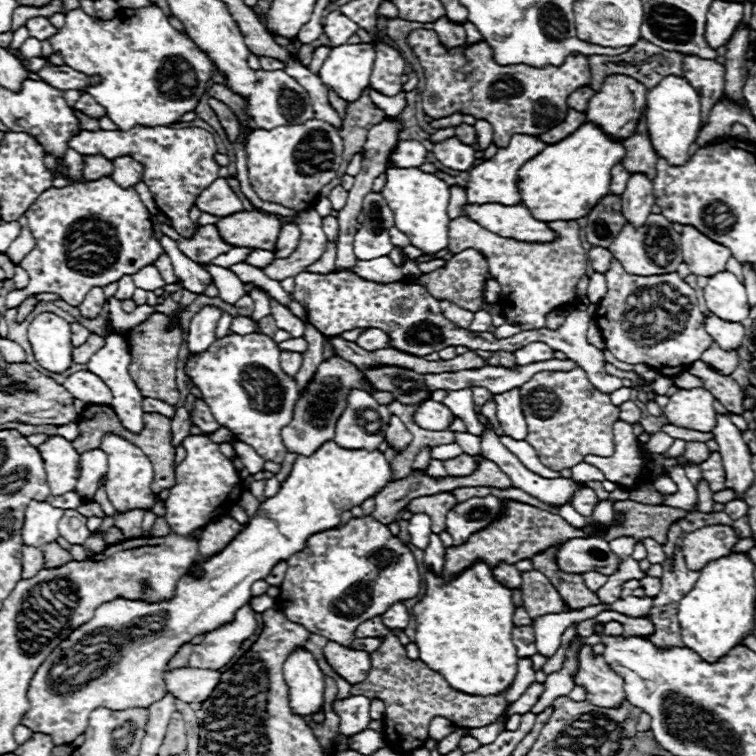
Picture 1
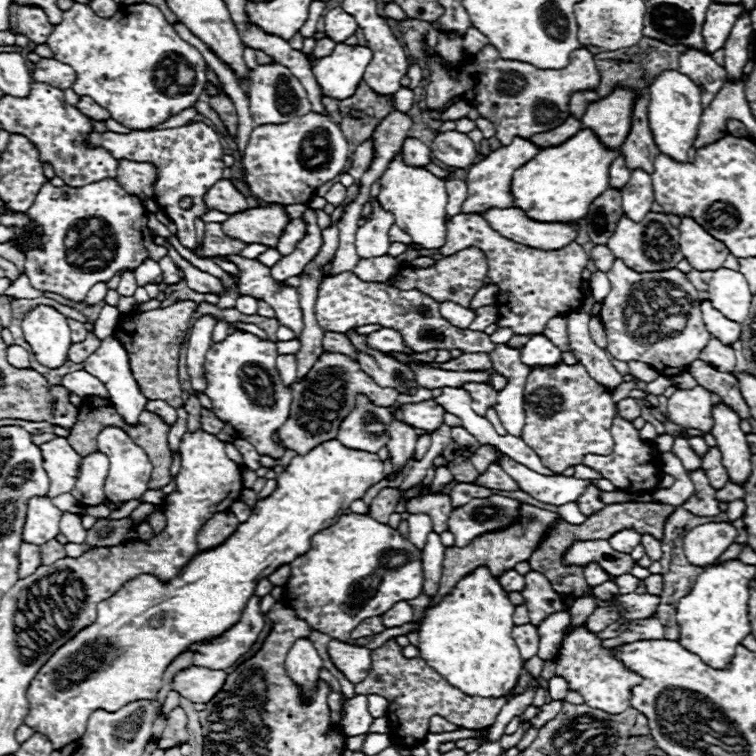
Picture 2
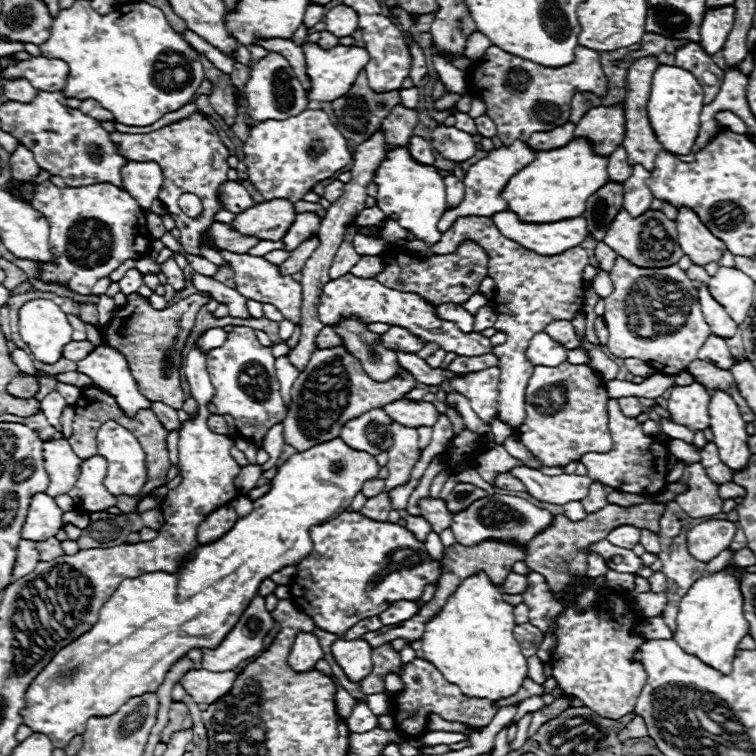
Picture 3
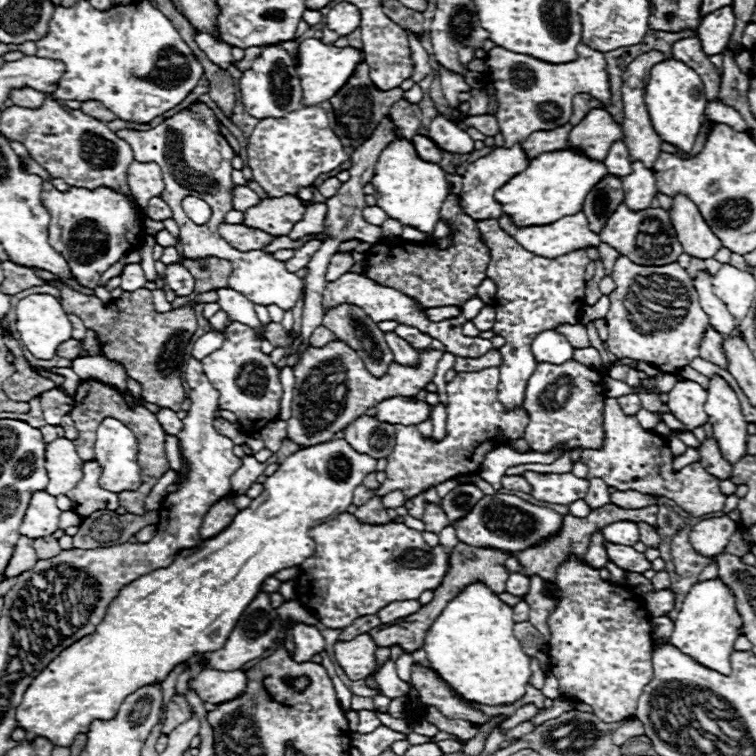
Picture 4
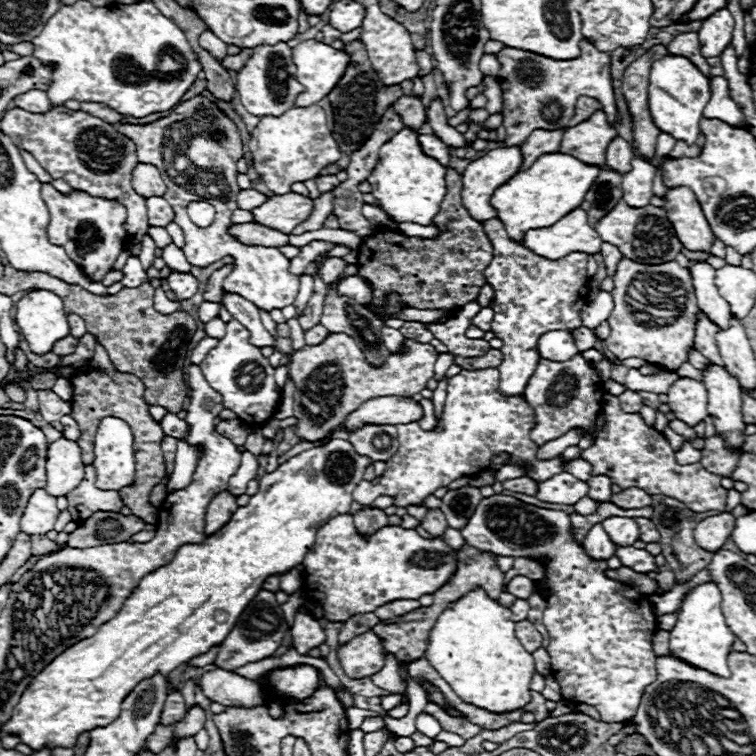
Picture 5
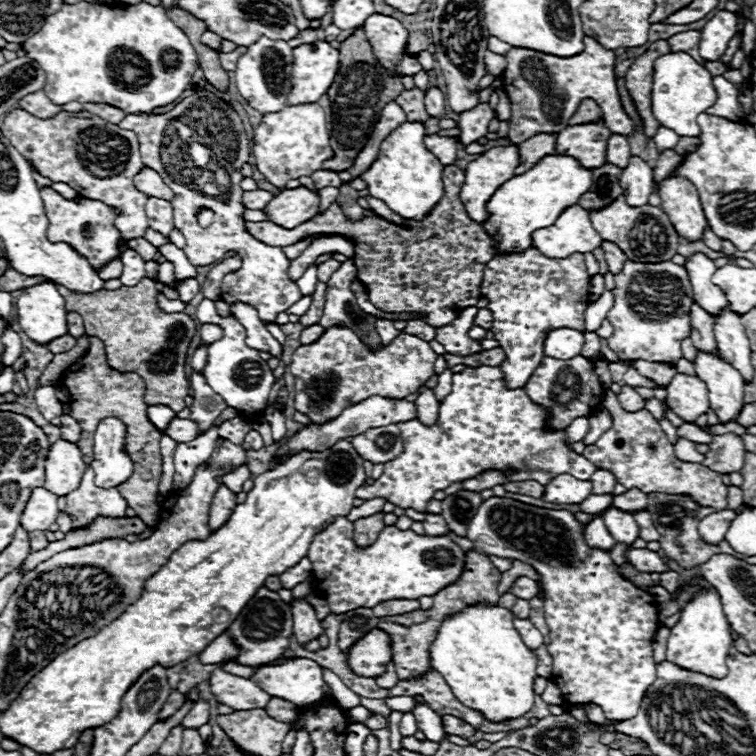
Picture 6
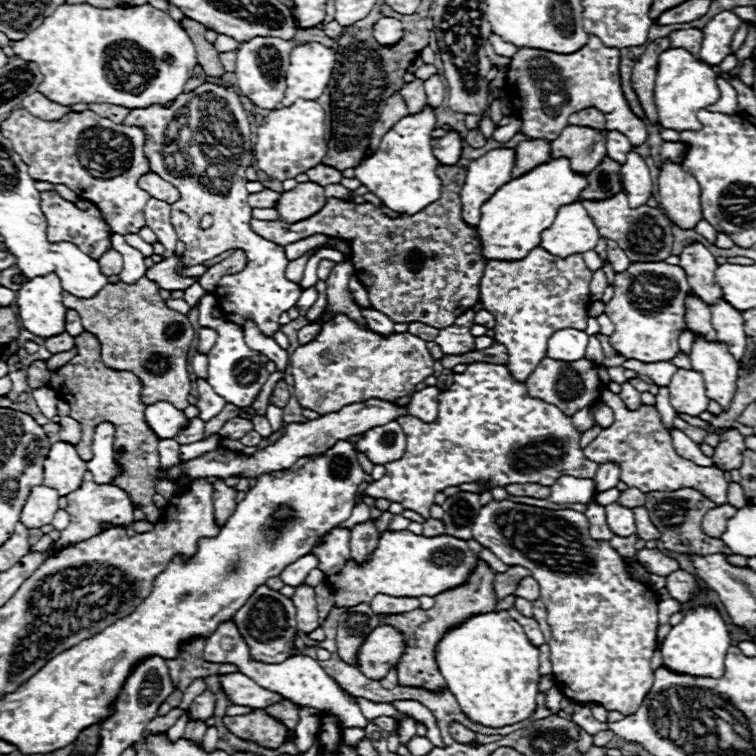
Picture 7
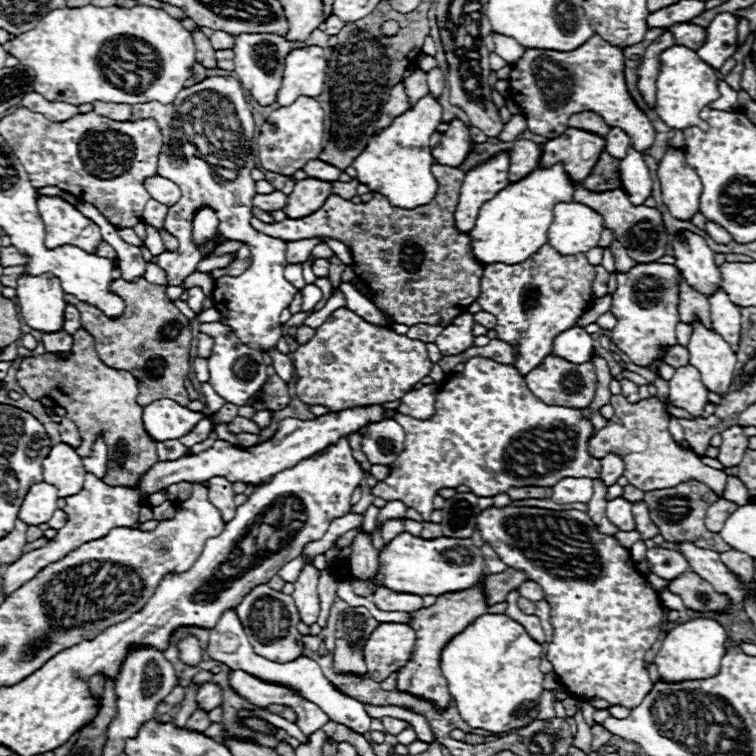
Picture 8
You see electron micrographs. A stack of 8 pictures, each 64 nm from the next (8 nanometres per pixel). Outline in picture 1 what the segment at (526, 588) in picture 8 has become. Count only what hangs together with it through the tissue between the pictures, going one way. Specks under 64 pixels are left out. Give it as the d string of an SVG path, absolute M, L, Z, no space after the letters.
M500 564L500 566L494 568L492 572L494 572L494 578L496 578L498 582L502 582L502 586L510 586L510 590L520 588L520 584L522 584L522 576L520 576L520 572L514 568L514 564Z

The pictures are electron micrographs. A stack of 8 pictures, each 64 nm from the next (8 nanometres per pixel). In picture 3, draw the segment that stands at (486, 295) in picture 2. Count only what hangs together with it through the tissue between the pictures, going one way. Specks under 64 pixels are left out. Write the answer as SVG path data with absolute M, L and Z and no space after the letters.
M476 292L476 294L474 294L474 296L464 304L464 308L474 316L482 306L486 306L486 302L488 302L488 300L486 300L482 294L478 294L478 292Z

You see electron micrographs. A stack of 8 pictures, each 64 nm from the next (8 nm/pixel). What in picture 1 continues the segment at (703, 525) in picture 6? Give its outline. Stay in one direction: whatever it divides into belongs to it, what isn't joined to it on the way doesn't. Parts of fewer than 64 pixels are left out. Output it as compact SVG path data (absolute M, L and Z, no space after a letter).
M712 524L698 528L686 534L682 542L686 566L690 570L702 570L708 562L728 556L736 542L738 542L738 534L732 526Z

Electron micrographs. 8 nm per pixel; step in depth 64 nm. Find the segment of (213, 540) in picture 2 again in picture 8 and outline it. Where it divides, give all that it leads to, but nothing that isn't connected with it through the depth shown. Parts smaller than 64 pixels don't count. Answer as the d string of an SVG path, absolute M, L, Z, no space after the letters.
M216 476L216 478L210 478L206 482L206 488L208 488L208 494L210 494L210 502L222 512L222 518L224 520L230 520L236 512L236 504L234 504L234 490L232 490L232 484L222 478L222 476Z

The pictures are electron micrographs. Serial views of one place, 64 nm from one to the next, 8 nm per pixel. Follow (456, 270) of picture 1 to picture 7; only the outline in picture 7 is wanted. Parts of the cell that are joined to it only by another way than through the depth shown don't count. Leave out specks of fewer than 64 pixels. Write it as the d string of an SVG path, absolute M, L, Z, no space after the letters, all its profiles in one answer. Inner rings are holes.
M438 166L438 178L442 182L442 198L412 216L390 218L372 202L352 204L328 198L318 214L294 224L294 242L314 234L346 240L354 252L356 276L368 290L370 304L376 310L384 312L392 322L422 322L446 328L458 314L464 314L480 300L480 278L488 260L480 254L476 226L468 226L460 218L460 188L464 186L466 170L460 166ZM252 218L250 222L252 230L258 232L260 236L268 238L268 240L274 240L276 244L288 244L288 224L286 222L266 222L266 220L256 220Z

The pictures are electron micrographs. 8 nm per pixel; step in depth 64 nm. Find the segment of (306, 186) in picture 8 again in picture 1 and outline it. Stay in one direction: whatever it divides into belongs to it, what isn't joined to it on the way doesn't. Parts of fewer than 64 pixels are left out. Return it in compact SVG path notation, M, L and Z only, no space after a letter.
M244 210L224 216L216 226L224 242L258 250L274 250L282 228L276 214L260 210Z

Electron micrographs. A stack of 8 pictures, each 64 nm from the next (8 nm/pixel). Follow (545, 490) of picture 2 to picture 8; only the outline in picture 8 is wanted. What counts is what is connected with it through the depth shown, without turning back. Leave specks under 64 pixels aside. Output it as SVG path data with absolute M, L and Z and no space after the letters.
M564 478L554 488L552 500L558 504L588 502L592 498L592 480L590 478Z

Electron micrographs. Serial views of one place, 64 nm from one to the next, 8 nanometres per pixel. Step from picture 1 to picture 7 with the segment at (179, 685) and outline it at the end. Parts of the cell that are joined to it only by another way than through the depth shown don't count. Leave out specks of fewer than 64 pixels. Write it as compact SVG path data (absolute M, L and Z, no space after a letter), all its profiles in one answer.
M242 672L222 674L220 676L220 684L222 684L224 692L228 694L228 698L234 704L240 704L240 706L250 706L250 708L264 710L270 704L286 700L278 692L272 692L272 690L266 690L266 688L258 686L252 678L244 676Z

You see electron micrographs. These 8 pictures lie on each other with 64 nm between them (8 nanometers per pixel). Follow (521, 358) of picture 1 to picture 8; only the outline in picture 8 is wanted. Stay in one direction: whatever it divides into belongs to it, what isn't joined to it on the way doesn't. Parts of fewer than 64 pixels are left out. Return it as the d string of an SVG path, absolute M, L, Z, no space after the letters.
M570 328L554 338L554 356L560 356L568 362L582 364L588 362L594 350L594 338L584 328Z

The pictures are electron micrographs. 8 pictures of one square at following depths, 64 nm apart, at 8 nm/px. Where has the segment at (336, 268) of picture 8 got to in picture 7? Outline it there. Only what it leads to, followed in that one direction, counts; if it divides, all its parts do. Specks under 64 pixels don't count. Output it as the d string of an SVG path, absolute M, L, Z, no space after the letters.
M336 262L336 266L330 270L328 276L328 306L332 308L332 316L338 312L348 314L350 318L358 320L360 324L366 324L366 320L362 318L358 306L350 300L348 294L348 280L354 274L354 266L352 262Z

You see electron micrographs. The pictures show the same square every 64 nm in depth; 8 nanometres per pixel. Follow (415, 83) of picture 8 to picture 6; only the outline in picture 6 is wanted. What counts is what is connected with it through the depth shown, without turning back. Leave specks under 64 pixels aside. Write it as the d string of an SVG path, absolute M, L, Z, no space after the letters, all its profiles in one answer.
M412 88L412 90L404 90L396 102L400 102L402 110L406 112L406 120L414 122L414 120L420 120L420 122L426 122L430 116L424 108L424 92L420 88Z

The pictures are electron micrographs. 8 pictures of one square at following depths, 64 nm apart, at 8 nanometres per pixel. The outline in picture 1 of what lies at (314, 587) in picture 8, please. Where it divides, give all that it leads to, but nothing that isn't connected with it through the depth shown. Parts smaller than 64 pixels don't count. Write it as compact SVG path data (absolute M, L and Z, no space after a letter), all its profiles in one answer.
M306 648L294 650L284 662L290 686L290 704L298 714L312 714L324 704L324 676L316 658Z

